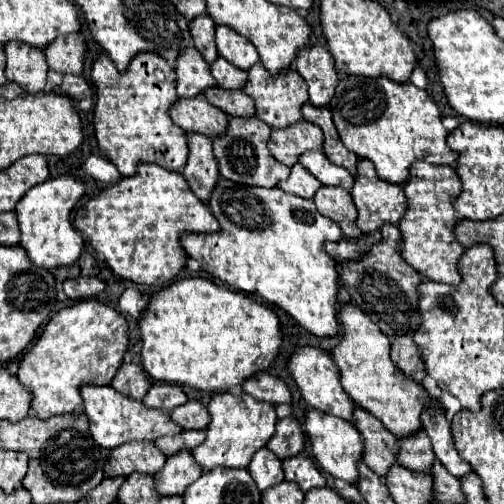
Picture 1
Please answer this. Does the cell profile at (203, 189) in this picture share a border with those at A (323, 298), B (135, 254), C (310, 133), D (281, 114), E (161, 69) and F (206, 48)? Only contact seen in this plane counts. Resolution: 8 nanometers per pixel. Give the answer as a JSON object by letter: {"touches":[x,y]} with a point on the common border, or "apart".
{"A":{"touches":[212,190]},"B":{"touches":[192,190]},"C":"apart","D":"apart","E":{"touches":[188,153]},"F":"apart"}

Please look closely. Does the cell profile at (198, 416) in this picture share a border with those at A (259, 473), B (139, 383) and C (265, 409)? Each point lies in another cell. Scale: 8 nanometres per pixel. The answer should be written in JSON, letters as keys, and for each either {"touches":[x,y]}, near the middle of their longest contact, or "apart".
{"A":"apart","B":"apart","C":{"touches":[210,417]}}

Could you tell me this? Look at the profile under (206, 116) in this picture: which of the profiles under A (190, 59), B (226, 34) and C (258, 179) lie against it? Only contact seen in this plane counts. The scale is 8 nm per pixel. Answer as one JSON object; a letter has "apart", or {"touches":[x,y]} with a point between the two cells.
{"A":{"touches":[192,96]},"B":"apart","C":{"touches":[224,130]}}

